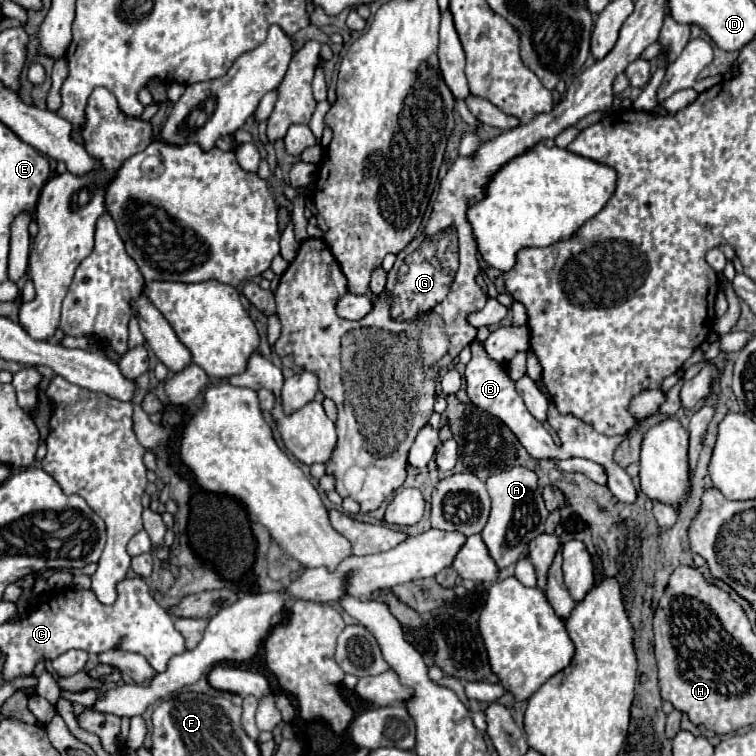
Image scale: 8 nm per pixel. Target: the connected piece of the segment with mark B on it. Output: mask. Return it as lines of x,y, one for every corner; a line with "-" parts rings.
475,340
471,344
471,352
473,358
469,360
467,368
465,368
465,380
467,380
467,396
471,400
473,406
477,406
479,410
501,418
503,424
517,436
517,440
521,442
521,446
533,456
533,458
557,458
555,456
555,442
551,438
551,434
545,430
545,426
541,422
537,422
531,412
527,410
523,398
519,396
519,392
515,390
515,382
509,378
505,366
501,362
495,362
493,358
489,358
487,350
483,350
483,342

